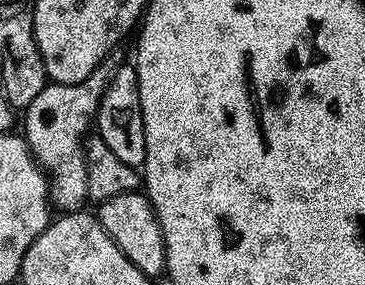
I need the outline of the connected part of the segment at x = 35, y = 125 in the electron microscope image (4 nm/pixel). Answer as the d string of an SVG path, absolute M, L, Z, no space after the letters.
M104 62L99 65L85 82L80 84L57 84L48 82L29 102L27 108L22 109L23 129L21 135L27 141L31 155L35 158L35 163L47 173L49 177L49 200L60 213L78 212L88 203L87 199L87 150L85 147L85 137L92 131L95 115L99 112L99 103L107 89L107 83L111 81L113 68L110 63Z

